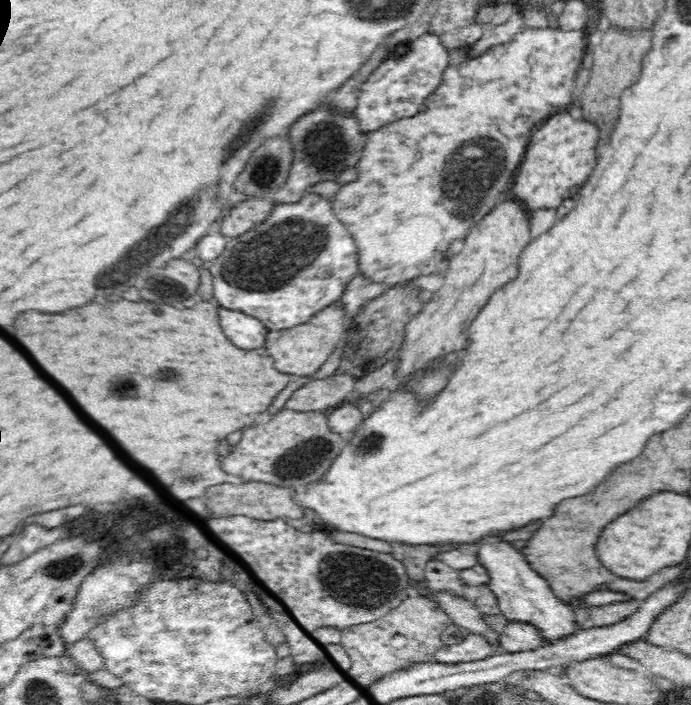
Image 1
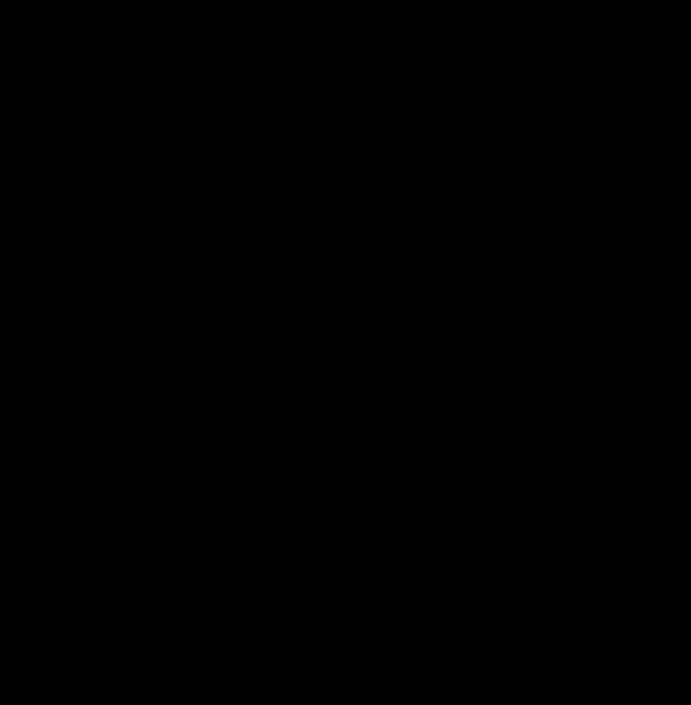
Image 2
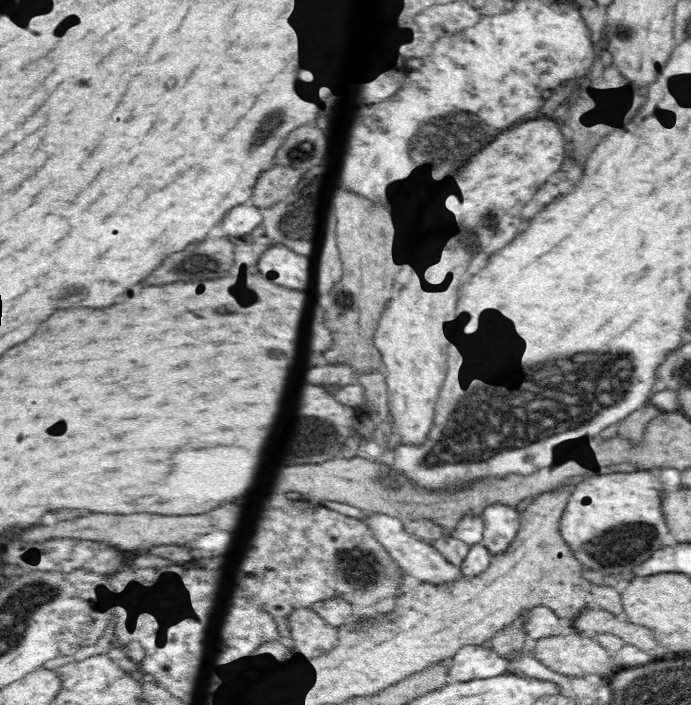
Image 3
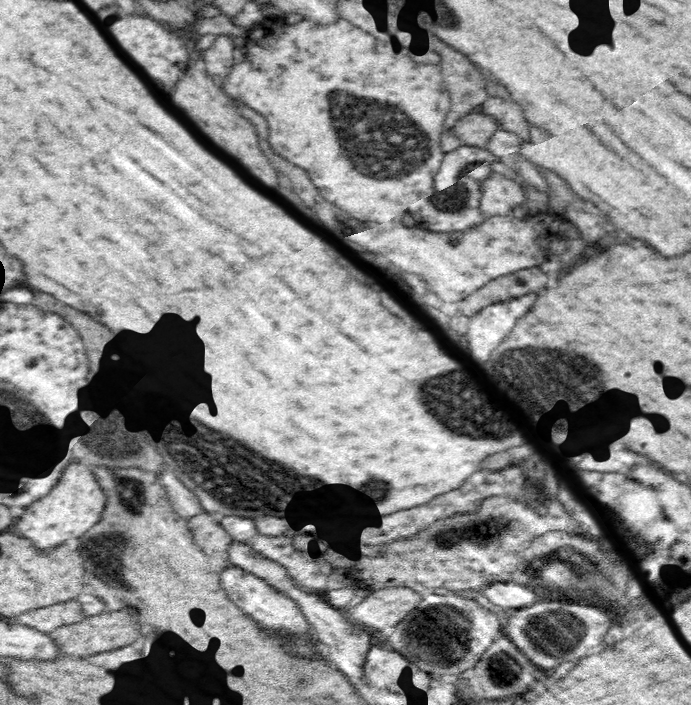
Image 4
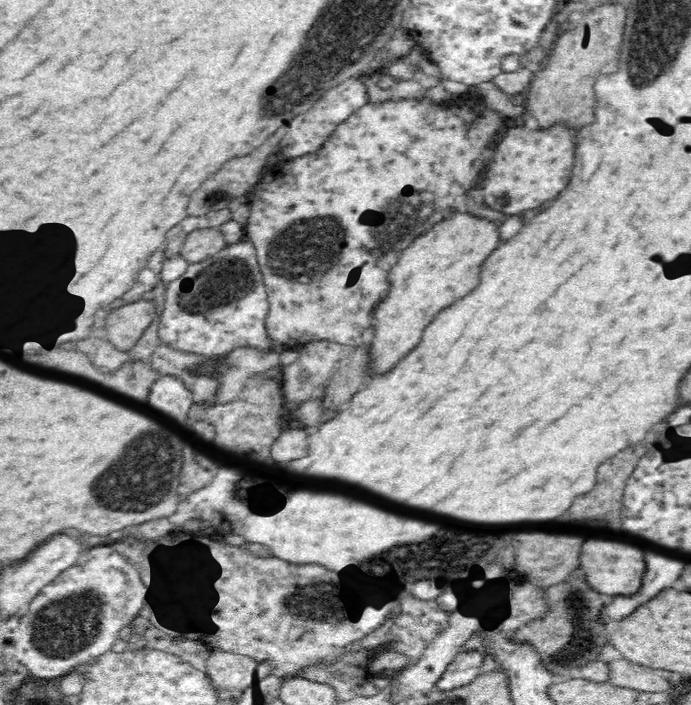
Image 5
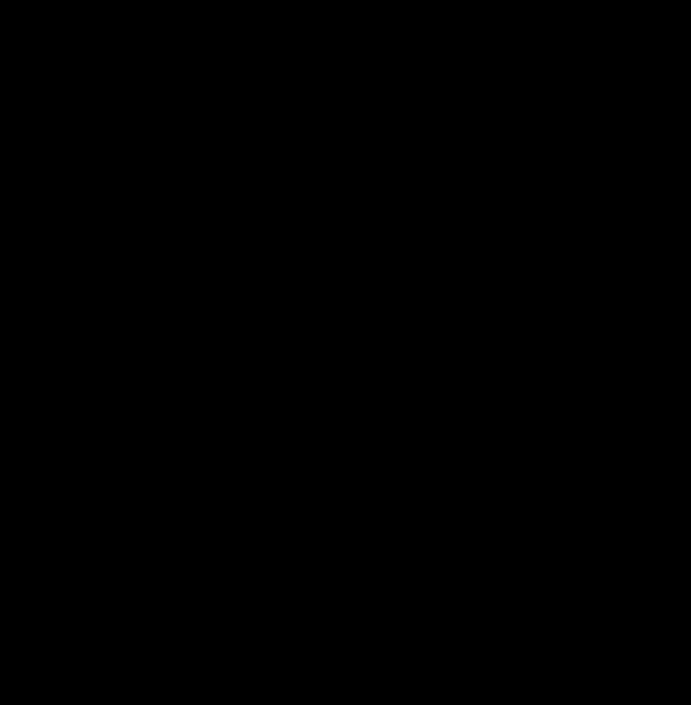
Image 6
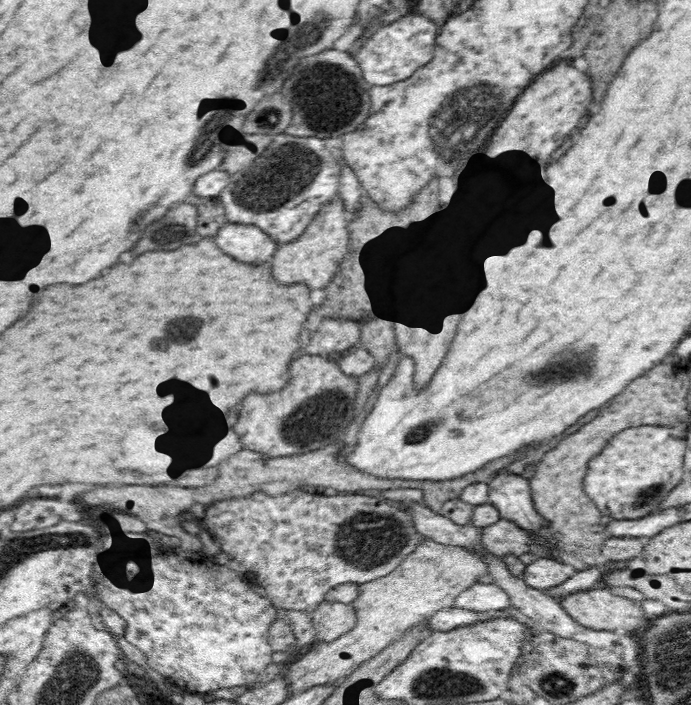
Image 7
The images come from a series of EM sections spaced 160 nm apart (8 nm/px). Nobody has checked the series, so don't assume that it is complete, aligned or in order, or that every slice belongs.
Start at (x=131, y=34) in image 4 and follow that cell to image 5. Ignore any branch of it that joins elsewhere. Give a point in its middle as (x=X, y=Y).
(x=533, y=166)

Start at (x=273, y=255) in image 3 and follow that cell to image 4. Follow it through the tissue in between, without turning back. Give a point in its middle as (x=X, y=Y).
(x=486, y=329)

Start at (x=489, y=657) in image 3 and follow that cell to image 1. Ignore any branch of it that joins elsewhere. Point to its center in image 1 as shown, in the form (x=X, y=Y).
(x=477, y=647)

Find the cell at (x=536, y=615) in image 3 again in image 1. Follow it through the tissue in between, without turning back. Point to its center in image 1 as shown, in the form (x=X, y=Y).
(x=518, y=637)

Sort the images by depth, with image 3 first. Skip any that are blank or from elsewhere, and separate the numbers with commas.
3, 7, 1, 5, 4

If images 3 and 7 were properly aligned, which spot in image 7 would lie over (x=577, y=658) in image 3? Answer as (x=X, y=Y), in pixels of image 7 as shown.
(x=594, y=608)

